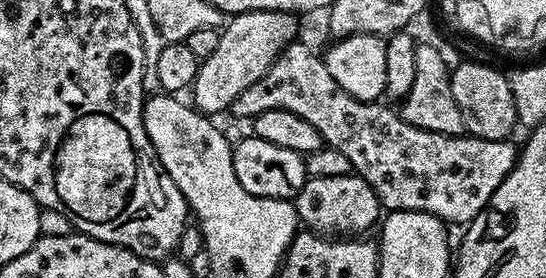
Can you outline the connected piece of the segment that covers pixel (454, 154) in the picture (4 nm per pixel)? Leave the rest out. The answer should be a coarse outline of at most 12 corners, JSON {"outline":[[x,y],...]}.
{"outline":[[291,42],[231,113],[282,108],[385,211],[473,222],[512,140],[418,128]]}

